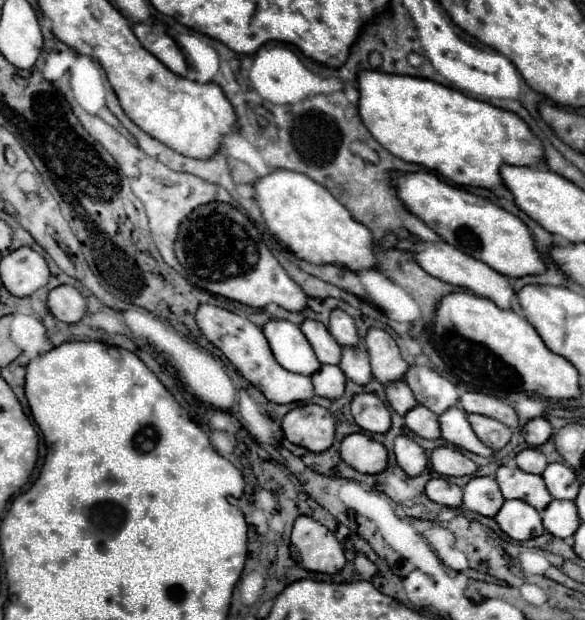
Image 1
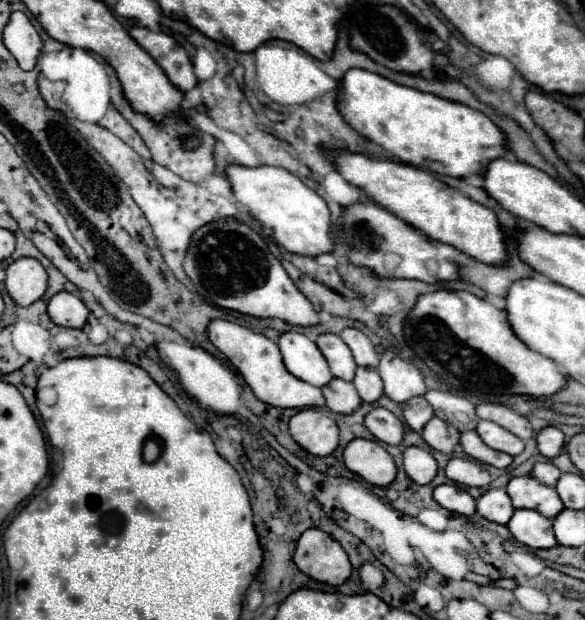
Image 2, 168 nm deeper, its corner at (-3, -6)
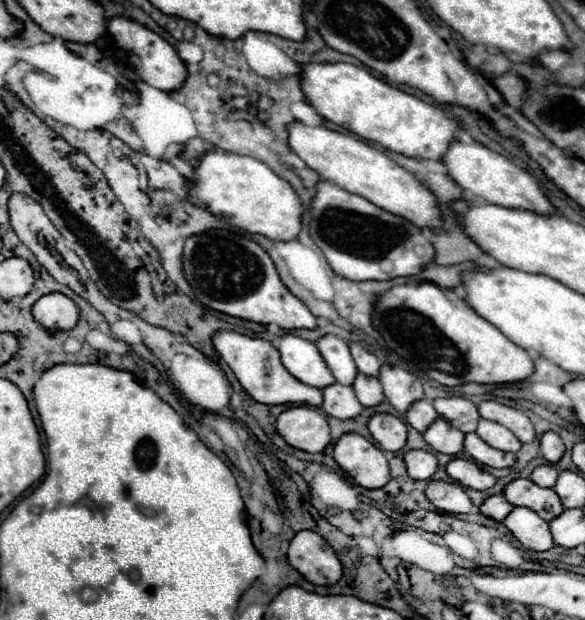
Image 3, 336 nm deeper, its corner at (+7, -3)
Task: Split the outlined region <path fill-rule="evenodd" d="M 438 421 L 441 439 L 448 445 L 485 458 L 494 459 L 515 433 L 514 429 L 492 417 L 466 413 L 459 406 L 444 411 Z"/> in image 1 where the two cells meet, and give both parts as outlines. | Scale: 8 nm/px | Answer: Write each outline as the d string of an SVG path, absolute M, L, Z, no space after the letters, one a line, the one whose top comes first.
M459 406L449 408L438 416L441 439L445 439L448 445L455 446L459 450L475 453L480 457L492 458L496 457L490 447L486 447L476 433L474 433L466 412Z
M467 413L466 417L478 439L497 454L500 453L499 449L510 441L512 433L515 433L514 429L486 415Z

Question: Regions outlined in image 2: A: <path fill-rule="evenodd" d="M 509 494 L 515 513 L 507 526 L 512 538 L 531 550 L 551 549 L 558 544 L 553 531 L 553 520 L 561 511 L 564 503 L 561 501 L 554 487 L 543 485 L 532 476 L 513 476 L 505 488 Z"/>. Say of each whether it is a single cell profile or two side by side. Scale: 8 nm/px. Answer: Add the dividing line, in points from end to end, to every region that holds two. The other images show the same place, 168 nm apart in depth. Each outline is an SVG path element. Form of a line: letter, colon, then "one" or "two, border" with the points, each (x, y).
A: two, border (515, 510), (517, 508), (531, 508), (551, 520)

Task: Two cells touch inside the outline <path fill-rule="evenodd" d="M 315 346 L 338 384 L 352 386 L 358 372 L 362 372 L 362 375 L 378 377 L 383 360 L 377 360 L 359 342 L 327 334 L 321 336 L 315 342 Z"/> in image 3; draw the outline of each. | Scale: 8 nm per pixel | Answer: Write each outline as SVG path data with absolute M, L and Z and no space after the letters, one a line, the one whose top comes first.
M327 334L321 336L315 342L315 346L321 353L326 367L329 367L329 371L333 373L335 381L338 384L352 386L358 370L351 357L348 340L337 337L337 335Z
M352 339L348 340L348 347L358 372L362 372L362 375L378 377L383 360L377 360L369 350L365 350L359 342L352 342Z

